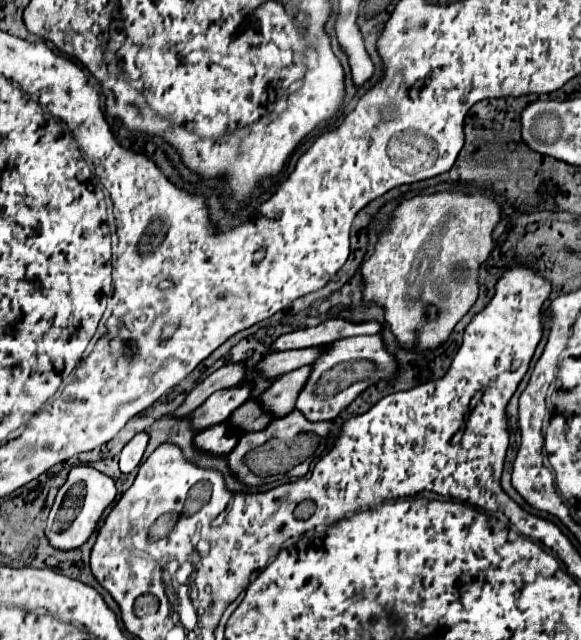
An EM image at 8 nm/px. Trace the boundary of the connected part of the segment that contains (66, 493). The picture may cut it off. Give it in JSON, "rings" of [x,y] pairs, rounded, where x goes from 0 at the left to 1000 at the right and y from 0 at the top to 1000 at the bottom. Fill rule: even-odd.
{"rings":[[[153,727],[122,731],[122,738],[115,744],[115,753],[105,759],[105,766],[102,766],[102,772],[95,778],[95,788],[88,794],[88,803],[81,809],[77,838],[81,838],[84,850],[88,850],[88,856],[119,863],[119,859],[139,856],[150,847],[150,841],[164,831],[167,816],[174,813],[181,794],[201,775],[198,759],[188,759],[188,756],[194,756],[194,750],[179,747],[177,739],[160,734],[160,730]],[[139,784],[143,784],[143,791],[139,791]]]}

